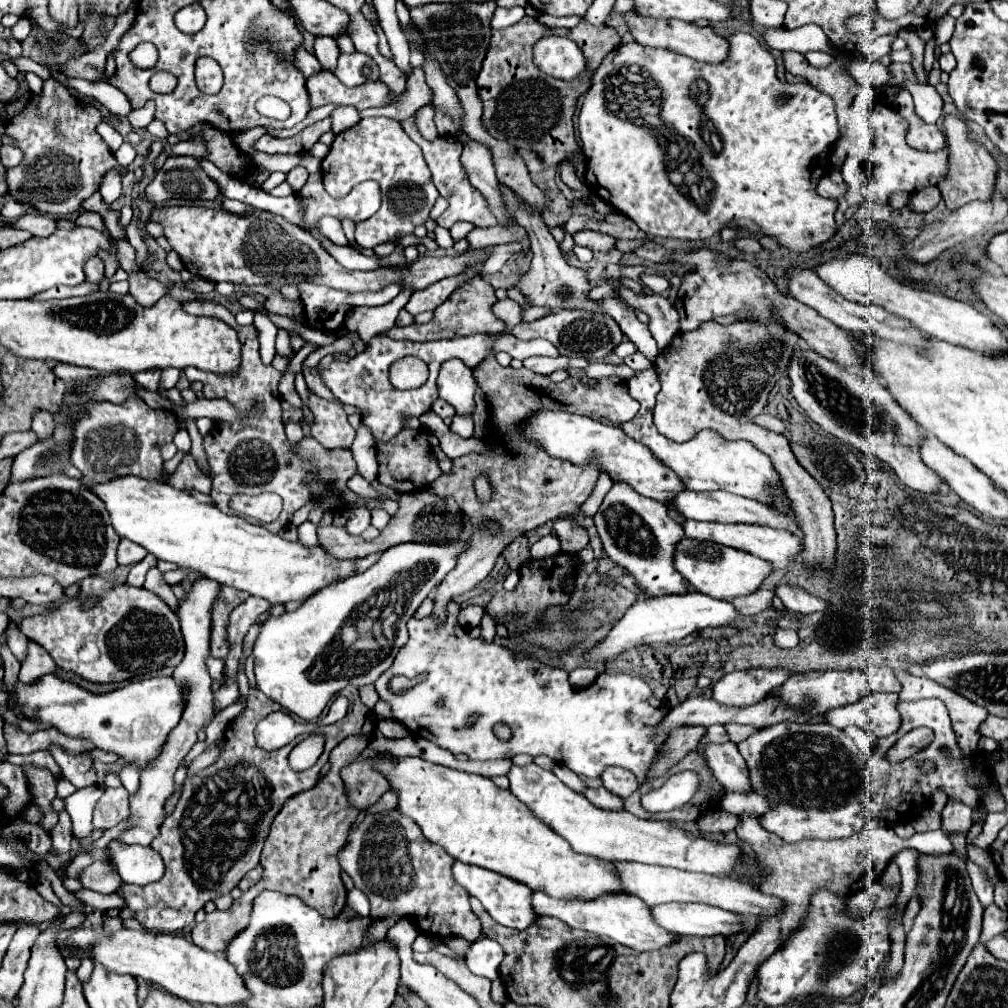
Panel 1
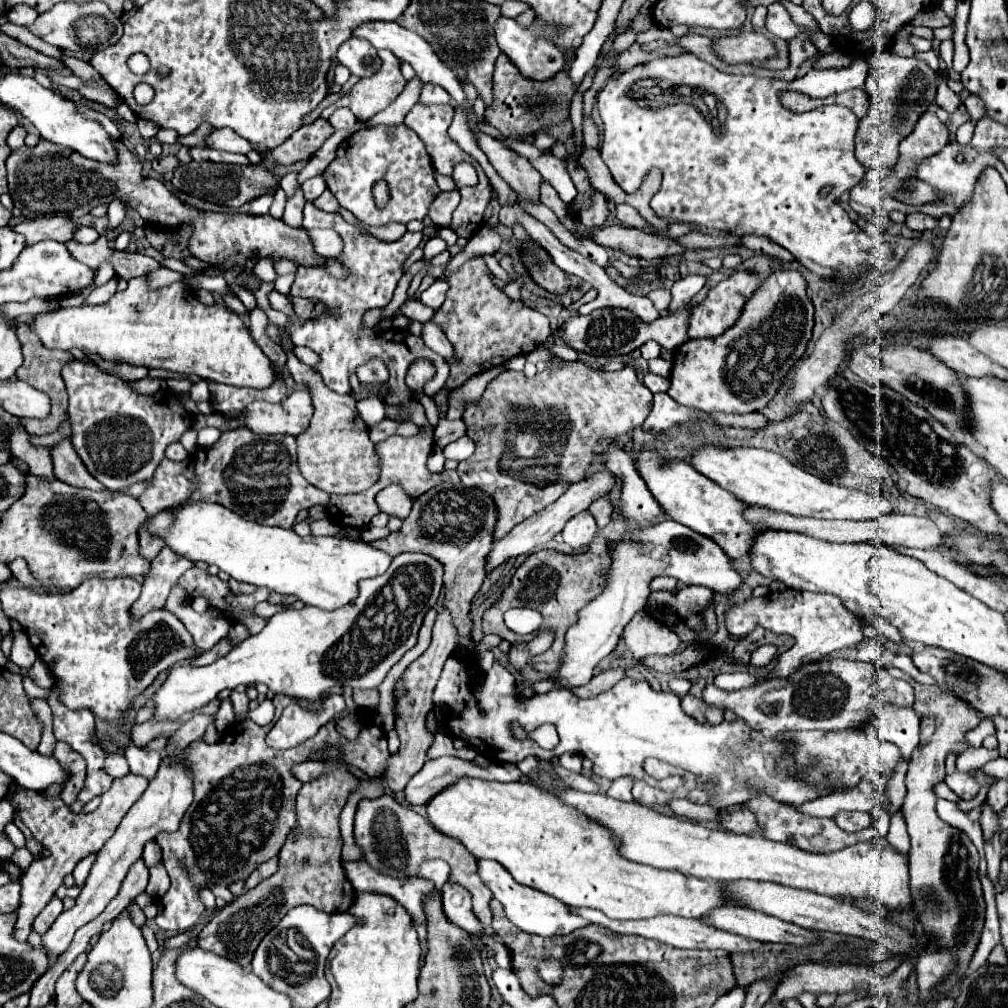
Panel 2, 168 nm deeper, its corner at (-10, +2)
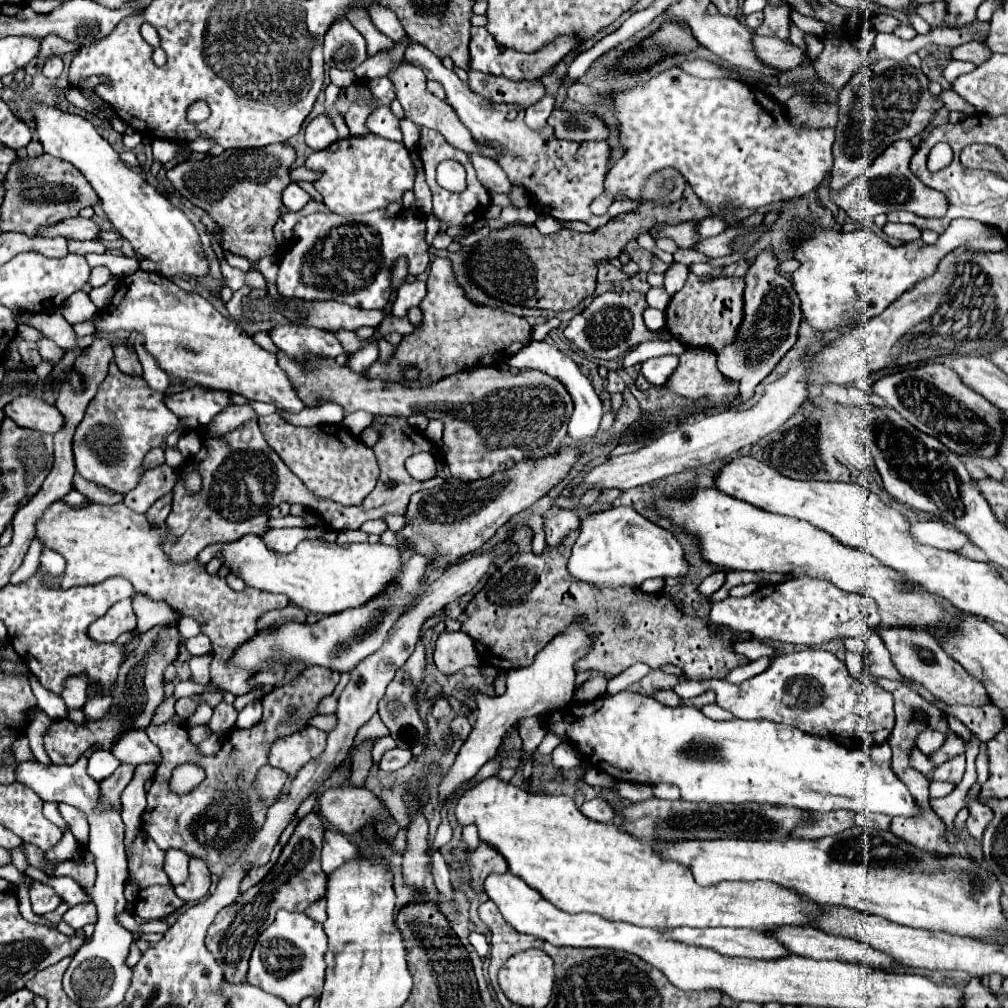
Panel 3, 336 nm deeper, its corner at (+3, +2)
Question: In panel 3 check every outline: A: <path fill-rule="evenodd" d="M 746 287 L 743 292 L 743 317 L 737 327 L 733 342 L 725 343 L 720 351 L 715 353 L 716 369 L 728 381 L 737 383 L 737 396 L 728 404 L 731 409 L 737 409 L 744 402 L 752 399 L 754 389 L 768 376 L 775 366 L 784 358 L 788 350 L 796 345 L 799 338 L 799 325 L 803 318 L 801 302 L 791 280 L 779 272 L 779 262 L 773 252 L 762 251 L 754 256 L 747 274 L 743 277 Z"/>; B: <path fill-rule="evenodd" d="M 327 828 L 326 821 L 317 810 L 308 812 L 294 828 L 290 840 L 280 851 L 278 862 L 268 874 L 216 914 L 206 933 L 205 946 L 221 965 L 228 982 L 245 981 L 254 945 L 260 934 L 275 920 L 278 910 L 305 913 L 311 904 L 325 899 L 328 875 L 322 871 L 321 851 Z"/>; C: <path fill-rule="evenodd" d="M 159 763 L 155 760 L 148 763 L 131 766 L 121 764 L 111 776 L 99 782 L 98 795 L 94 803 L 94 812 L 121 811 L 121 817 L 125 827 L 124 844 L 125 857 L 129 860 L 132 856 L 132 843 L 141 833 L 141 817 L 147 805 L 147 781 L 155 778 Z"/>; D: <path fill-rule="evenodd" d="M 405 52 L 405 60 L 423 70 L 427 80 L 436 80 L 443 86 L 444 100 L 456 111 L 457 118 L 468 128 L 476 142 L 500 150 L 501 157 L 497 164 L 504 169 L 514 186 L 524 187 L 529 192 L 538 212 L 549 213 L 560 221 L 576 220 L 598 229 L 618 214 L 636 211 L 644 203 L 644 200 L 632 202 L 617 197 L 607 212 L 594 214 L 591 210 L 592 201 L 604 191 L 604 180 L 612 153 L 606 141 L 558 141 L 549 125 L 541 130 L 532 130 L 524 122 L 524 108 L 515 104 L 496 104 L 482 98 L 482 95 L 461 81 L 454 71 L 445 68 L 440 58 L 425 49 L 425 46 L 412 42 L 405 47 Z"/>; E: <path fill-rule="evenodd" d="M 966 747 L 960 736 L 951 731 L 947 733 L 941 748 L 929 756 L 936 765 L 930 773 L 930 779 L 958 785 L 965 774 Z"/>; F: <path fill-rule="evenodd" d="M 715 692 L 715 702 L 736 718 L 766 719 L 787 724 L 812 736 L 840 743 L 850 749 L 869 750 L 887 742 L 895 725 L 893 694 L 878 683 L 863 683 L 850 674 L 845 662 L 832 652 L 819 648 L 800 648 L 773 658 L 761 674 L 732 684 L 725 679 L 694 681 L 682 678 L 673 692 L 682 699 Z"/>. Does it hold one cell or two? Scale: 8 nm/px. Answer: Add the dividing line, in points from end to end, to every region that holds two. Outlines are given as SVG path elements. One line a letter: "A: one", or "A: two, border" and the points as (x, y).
A: one
B: one
C: two, border (135, 767), (131, 779), (121, 791), (121, 810)
D: one
E: two, border (963, 754), (960, 753), (945, 759), (936, 766)
F: one

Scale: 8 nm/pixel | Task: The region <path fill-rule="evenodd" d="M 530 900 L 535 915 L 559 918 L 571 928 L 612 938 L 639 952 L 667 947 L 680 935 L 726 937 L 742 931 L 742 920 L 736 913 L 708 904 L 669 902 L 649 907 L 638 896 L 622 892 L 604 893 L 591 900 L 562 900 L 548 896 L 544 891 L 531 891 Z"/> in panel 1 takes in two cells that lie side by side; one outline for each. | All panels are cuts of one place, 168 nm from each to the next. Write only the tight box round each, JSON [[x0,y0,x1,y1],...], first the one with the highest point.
[[531,891,680,952],[651,902,742,936]]

